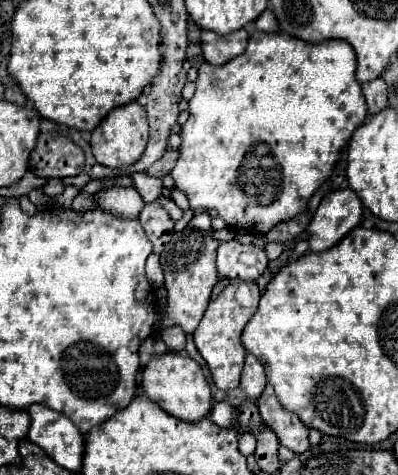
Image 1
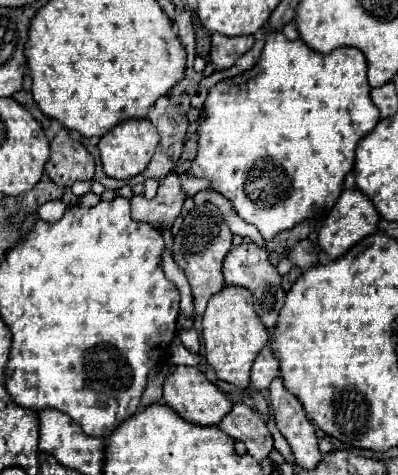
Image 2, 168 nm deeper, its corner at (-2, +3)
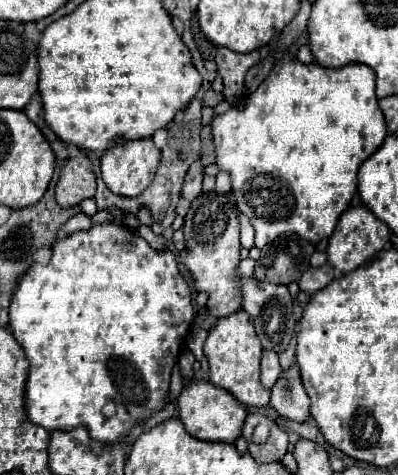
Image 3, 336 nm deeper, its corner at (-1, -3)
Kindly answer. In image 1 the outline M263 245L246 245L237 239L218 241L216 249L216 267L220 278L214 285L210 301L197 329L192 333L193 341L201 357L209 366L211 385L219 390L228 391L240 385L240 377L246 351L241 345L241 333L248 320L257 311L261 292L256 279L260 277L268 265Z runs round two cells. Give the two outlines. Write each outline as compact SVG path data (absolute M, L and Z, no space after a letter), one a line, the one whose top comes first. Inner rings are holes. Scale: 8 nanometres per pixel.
M237 239L218 241L216 267L220 278L256 280L268 265L263 245L246 245Z
M219 278L211 292L210 301L197 329L192 333L193 341L201 357L209 366L211 385L228 391L240 385L240 377L246 351L241 345L241 333L248 320L257 311L261 292L255 280Z

